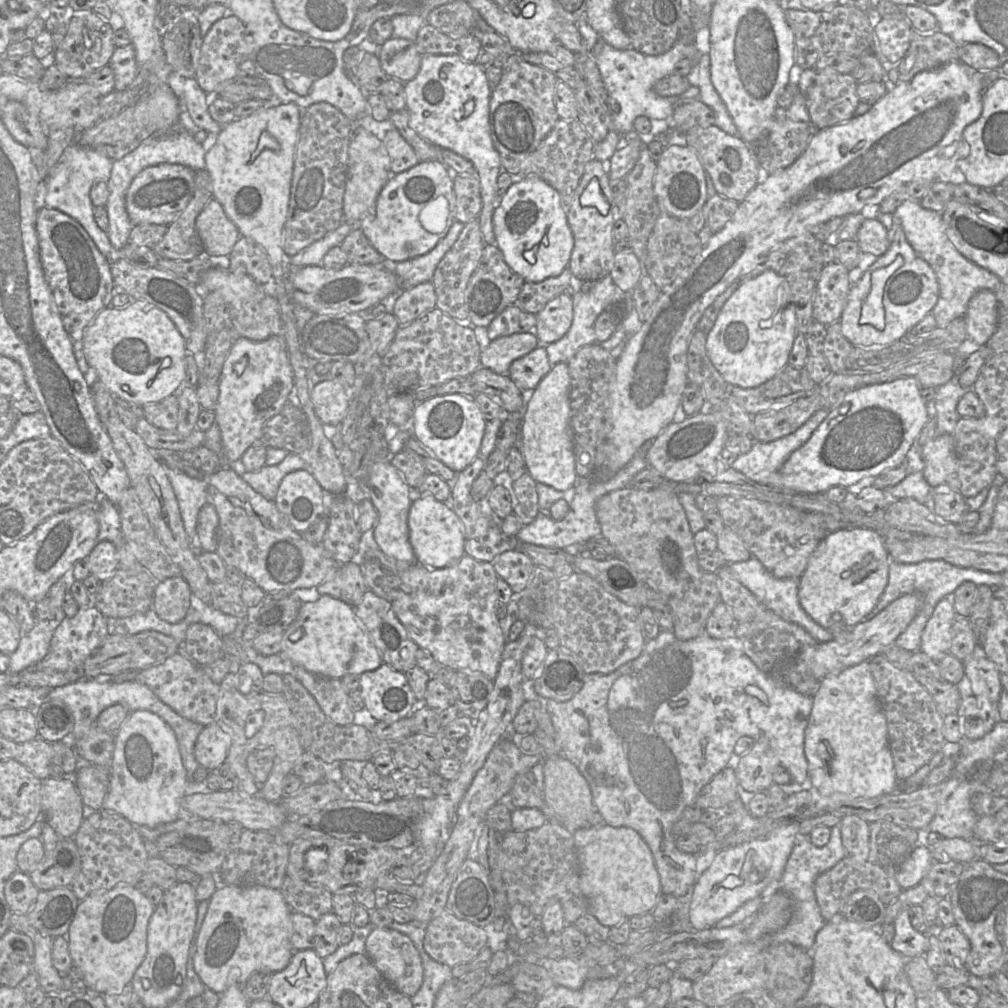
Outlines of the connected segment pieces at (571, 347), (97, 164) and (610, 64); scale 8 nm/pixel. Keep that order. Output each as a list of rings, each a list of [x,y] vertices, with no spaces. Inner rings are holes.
[[[610,274],[591,281],[591,288],[572,295],[573,320],[569,330],[559,340],[544,345],[551,365],[568,364],[577,351],[585,345],[596,343],[594,323],[613,301],[617,285]]]
[[[73,143],[67,147],[57,165],[48,172],[45,207],[59,210],[75,219],[89,234],[99,251],[110,261],[118,253],[114,250],[110,238],[96,223],[94,206],[90,197],[91,187],[95,181],[108,183],[112,172],[113,160],[94,149]]]
[[[598,35],[598,40],[591,53],[609,96],[620,105],[620,112],[612,119],[611,130],[616,130],[620,135],[635,131],[633,123],[638,116],[656,120],[666,120],[671,117],[676,101],[680,97],[662,97],[653,91],[653,86],[658,80],[673,73],[676,63],[694,54],[694,49],[694,46],[685,46],[677,40],[674,46],[663,54],[646,55],[633,48],[613,48]]]

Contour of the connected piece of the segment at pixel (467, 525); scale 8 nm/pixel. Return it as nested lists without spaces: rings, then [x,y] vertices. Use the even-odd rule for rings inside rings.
[[[478,456],[463,471],[456,474],[451,485],[450,507],[461,520],[464,527],[464,551],[467,555],[486,562],[492,562],[500,553],[518,548],[517,538],[507,538],[501,531],[499,523],[502,519],[496,518],[487,501],[476,501],[471,496],[473,482],[478,478],[485,466],[484,458]]]

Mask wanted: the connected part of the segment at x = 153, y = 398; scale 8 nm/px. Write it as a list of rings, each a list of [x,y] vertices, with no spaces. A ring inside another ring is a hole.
[[[133,300],[126,308],[118,309],[112,305],[102,309],[93,321],[86,327],[82,338],[82,349],[89,365],[96,370],[98,379],[113,393],[124,400],[131,401],[140,405],[156,403],[169,395],[174,394],[186,378],[186,349],[185,340],[174,322],[160,308],[145,300]]]

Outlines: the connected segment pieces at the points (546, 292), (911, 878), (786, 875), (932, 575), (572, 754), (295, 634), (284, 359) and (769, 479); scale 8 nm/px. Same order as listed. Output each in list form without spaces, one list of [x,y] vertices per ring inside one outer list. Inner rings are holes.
[[[568,265],[556,277],[549,277],[540,282],[525,282],[515,305],[524,311],[537,314],[548,301],[567,291],[567,288],[571,286],[572,275]]]
[[[927,846],[915,847],[897,872],[897,882],[904,890],[916,886],[926,876],[932,862]]]
[[[840,823],[830,829],[830,839],[825,846],[815,846],[810,838],[798,841],[795,844],[780,878],[780,891],[789,895],[793,902],[791,918],[782,929],[766,934],[750,943],[757,944],[760,949],[764,949],[772,944],[789,942],[812,952],[816,935],[826,923],[816,900],[815,879],[847,856],[847,851],[842,843]]]
[[[924,560],[919,563],[905,564],[891,561],[889,565],[888,584],[873,610],[863,617],[861,622],[871,620],[885,609],[891,602],[904,594],[918,592],[922,595],[922,606],[915,618],[907,626],[905,631],[899,635],[895,644],[908,651],[919,651],[921,636],[925,626],[933,614],[937,603],[946,595],[952,594],[963,582],[971,581],[977,586],[986,584],[993,588],[1003,587],[1003,573],[992,573],[974,568],[955,566],[945,560]]]
[[[661,629],[655,638],[646,641],[642,653],[636,659],[620,666],[610,674],[585,673],[582,688],[570,700],[558,702],[553,699],[546,699],[545,704],[555,729],[560,754],[575,764],[588,782],[593,804],[602,815],[605,823],[613,827],[630,827],[636,830],[647,843],[653,854],[660,876],[662,893],[664,894],[681,897],[694,888],[697,881],[697,858],[693,854],[681,852],[677,849],[672,827],[685,808],[694,805],[695,799],[703,786],[715,774],[729,766],[729,763],[734,762],[736,756],[734,747],[741,737],[751,736],[756,740],[765,737],[777,754],[781,765],[789,771],[793,782],[803,786],[809,783],[808,761],[804,752],[804,737],[813,708],[813,697],[799,693],[783,678],[761,671],[746,654],[743,642],[736,637],[736,634],[724,639],[716,639],[707,633],[702,633],[693,639],[682,641],[675,636],[673,631]]]
[[[320,595],[315,602],[302,603],[296,620],[285,630],[281,652],[294,664],[326,677],[360,675],[379,668],[383,661],[365,626],[346,602],[330,595]]]
[[[274,335],[263,341],[237,337],[224,363],[219,386],[215,421],[220,427],[230,467],[242,476],[245,473],[241,464],[243,454],[259,441],[263,425],[282,410],[295,392],[284,336]]]
[[[820,409],[793,433],[771,442],[754,442],[751,450],[738,455],[731,467],[757,483],[780,490],[779,470],[790,454],[810,438],[828,413],[829,409]]]

